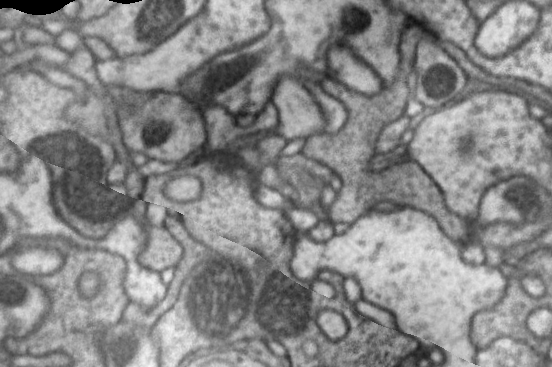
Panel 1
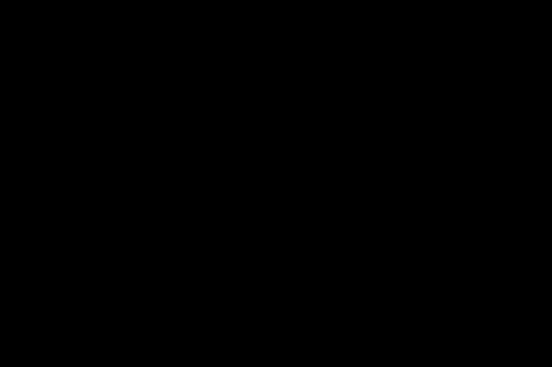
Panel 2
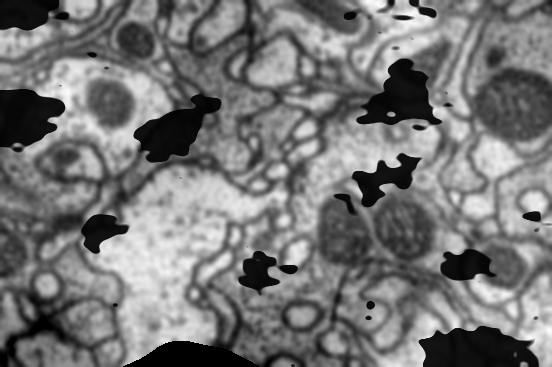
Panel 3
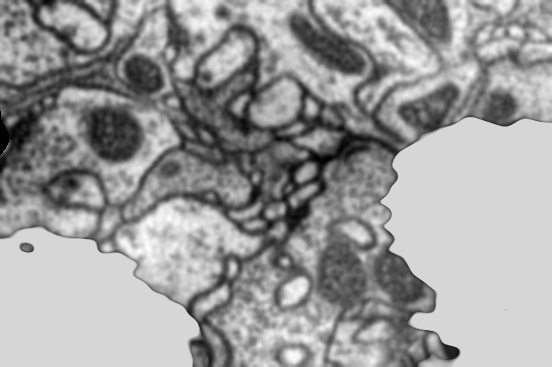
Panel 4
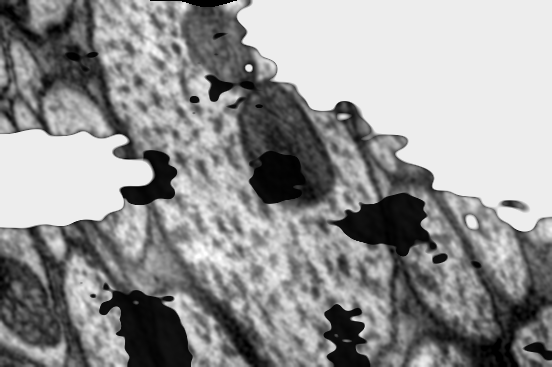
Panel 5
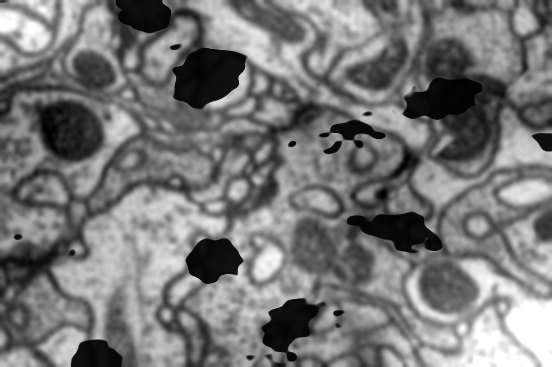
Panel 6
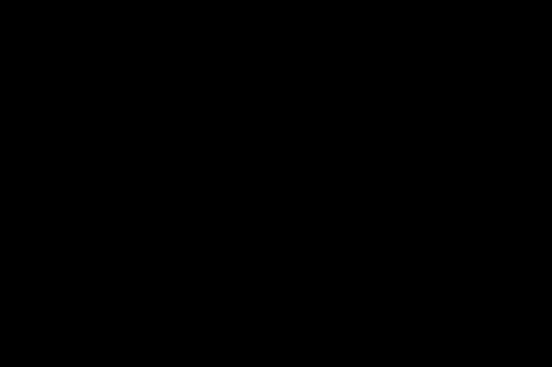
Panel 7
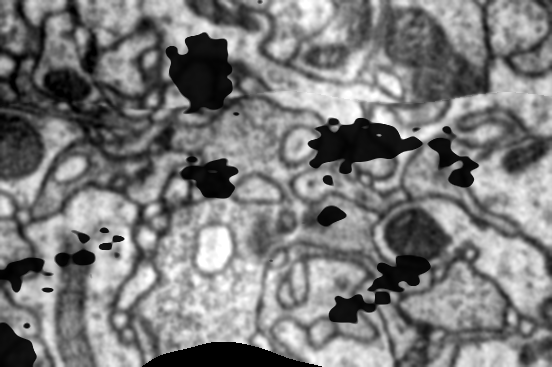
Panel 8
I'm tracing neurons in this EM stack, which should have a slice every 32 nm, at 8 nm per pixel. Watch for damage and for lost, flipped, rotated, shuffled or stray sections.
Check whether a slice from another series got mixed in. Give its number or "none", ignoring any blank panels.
5

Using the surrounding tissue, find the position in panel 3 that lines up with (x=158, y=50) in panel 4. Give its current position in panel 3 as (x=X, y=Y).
(x=150, y=17)

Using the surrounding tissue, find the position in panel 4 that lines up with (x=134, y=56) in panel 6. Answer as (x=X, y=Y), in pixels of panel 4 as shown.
(x=186, y=67)

